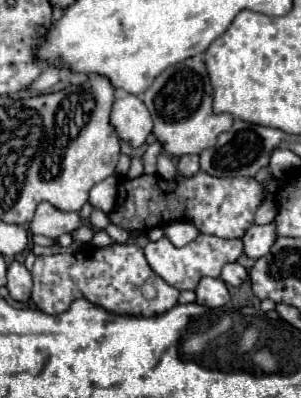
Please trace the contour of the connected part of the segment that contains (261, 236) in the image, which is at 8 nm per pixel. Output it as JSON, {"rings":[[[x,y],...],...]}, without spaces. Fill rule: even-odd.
{"rings":[[[269,222],[269,224],[253,224],[245,236],[243,236],[243,242],[245,242],[245,254],[253,260],[265,256],[269,250],[271,250],[271,244],[277,240],[277,232],[275,232],[275,222]]]}

